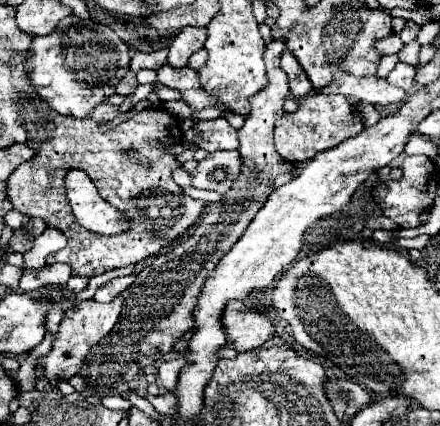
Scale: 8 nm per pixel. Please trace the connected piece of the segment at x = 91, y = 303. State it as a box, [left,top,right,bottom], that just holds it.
[40,297,122,385]

